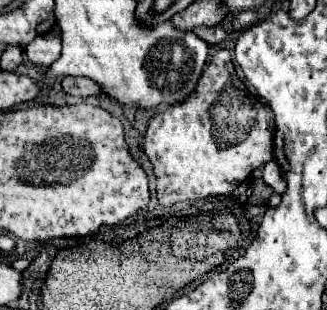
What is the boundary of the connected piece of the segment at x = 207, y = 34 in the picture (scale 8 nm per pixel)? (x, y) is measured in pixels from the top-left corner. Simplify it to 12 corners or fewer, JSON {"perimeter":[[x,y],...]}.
{"perimeter":[[196,27],[208,45],[220,43],[226,35],[222,27]]}

